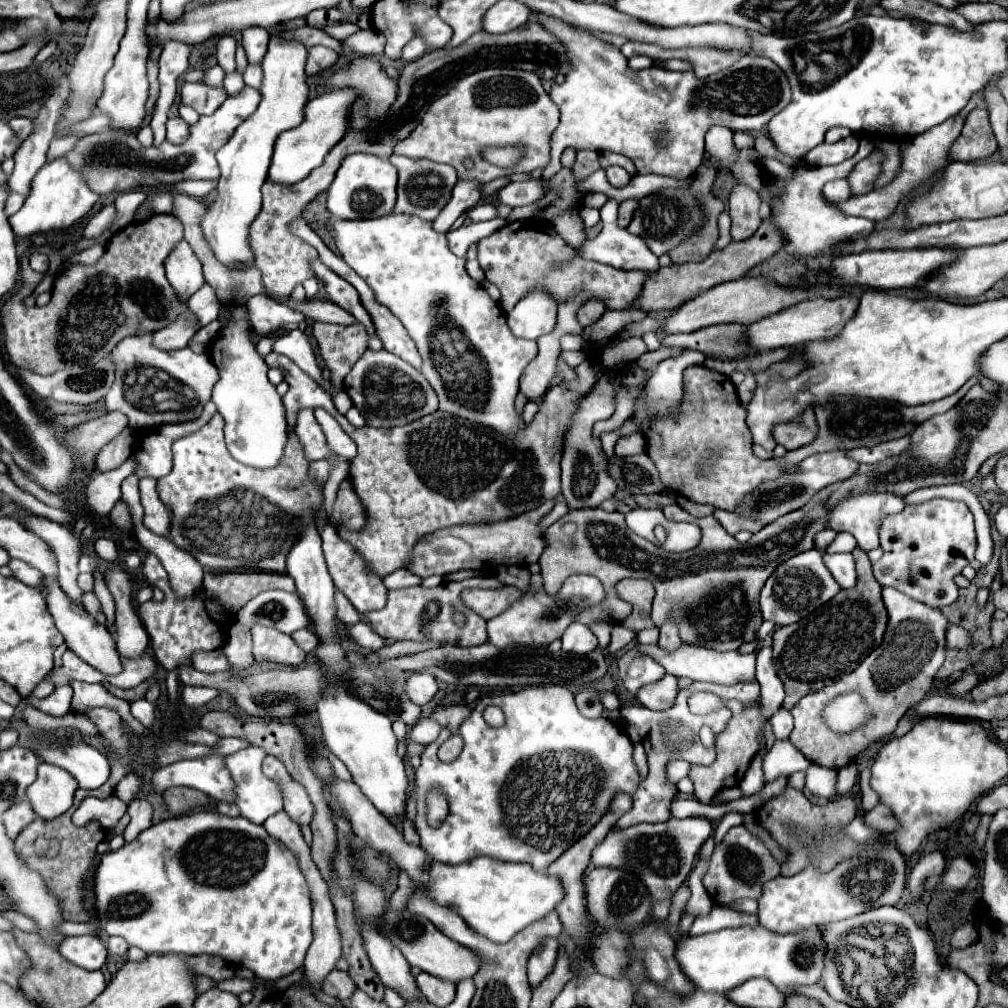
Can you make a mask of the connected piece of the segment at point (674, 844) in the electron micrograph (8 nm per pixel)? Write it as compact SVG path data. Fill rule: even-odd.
M670 818L666 822L658 824L636 824L626 830L608 832L604 842L594 848L592 852L592 864L594 866L618 866L634 872L636 876L642 876L642 882L650 888L650 894L654 900L670 898L688 878L694 856L702 848L702 844L712 836L714 824L708 818Z

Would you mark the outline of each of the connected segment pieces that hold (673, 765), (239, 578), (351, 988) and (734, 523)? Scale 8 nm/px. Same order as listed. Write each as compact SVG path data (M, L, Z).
M670 760L668 764L666 764L666 780L672 784L678 784L678 780L682 780L686 774L688 774L688 768L690 768L690 764L688 762L682 762L682 760Z
M206 572L204 574L204 588L212 590L214 594L218 594L218 600L230 610L230 612L238 612L248 600L252 600L254 596L258 596L260 592L266 590L286 590L286 592L294 592L294 580L290 580L288 574L278 574L278 572Z
M332 970L324 984L322 984L322 990L324 994L330 994L334 998L338 998L342 1004L348 1004L350 996L356 992L356 984L354 980L350 978L348 972L342 972L342 970Z
M716 510L714 512L714 518L726 528L726 532L730 536L734 536L738 530L750 530L750 532L758 532L764 524L758 522L758 520L752 520L752 518L744 518L736 512L729 512L725 510Z

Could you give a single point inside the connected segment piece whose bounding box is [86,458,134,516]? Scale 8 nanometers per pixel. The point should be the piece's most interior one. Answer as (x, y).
(103, 492)

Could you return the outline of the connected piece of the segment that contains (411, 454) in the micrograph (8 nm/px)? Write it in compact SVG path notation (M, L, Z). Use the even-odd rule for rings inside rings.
M270 352L266 358L266 364L272 368L280 368L286 372L288 378L284 378L290 386L286 396L282 398L286 408L286 420L288 428L292 430L296 426L298 412L304 408L324 408L330 416L338 420L342 430L356 442L358 456L350 460L350 480L354 486L356 496L360 498L364 510L366 510L366 522L360 530L350 530L346 526L338 526L338 536L348 542L366 562L370 572L384 578L390 572L402 568L418 538L422 538L426 532L434 532L438 528L448 528L450 524L472 524L472 522L486 522L486 520L504 520L516 514L522 514L530 508L538 508L544 500L558 498L560 496L560 460L564 450L564 432L572 424L572 416L578 412L580 400L592 390L596 380L600 378L600 368L592 362L582 362L574 372L576 378L568 382L560 382L552 386L542 402L540 412L536 418L522 428L522 432L516 434L514 440L502 436L500 432L474 424L470 420L462 420L460 416L454 416L450 412L436 410L428 416L422 416L416 422L410 422L406 426L396 428L354 428L332 404L332 396L306 372L302 372L290 358L284 354Z

